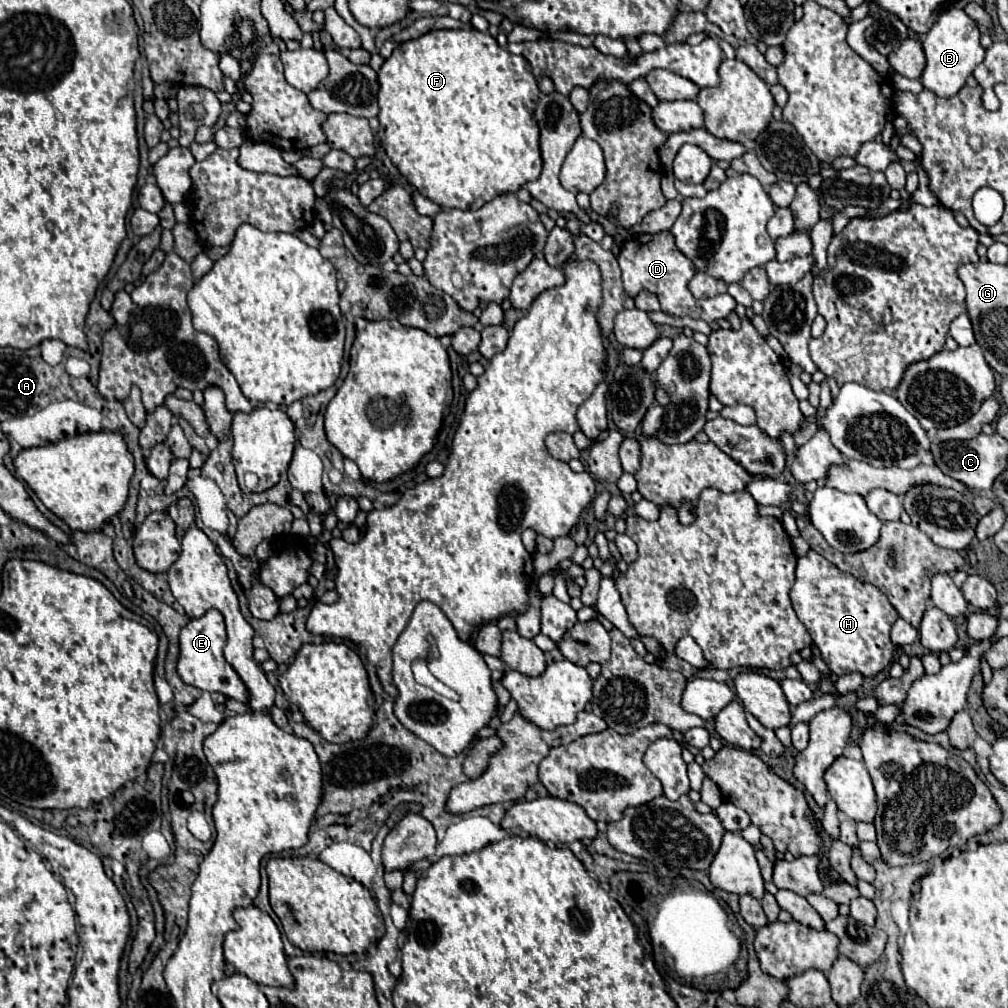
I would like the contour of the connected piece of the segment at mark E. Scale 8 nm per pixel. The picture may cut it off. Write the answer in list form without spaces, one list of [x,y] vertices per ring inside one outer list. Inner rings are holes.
[[[211,609],[201,619],[189,621],[179,633],[177,673],[187,685],[193,685],[193,687],[197,687],[201,691],[209,691],[209,693],[217,691],[217,693],[223,693],[231,699],[245,703],[247,687],[235,673],[235,669],[231,669],[231,665],[223,657],[225,641],[227,641],[227,633],[225,633],[225,625],[223,625],[223,615],[219,611]]]

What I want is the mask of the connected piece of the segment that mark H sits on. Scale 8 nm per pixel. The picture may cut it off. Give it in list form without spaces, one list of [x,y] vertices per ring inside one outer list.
[[[811,549],[805,557],[797,559],[791,603],[831,673],[859,671],[865,677],[873,677],[891,665],[897,647],[891,643],[889,631],[899,615],[877,587],[839,571]]]

